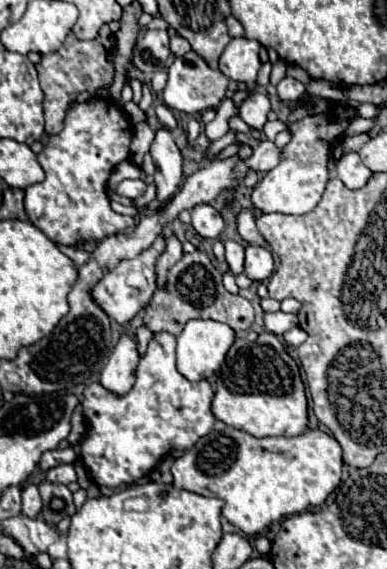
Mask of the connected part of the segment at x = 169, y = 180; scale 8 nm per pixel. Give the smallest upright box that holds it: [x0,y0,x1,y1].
[150,128,182,202]

